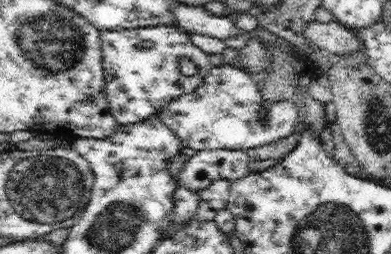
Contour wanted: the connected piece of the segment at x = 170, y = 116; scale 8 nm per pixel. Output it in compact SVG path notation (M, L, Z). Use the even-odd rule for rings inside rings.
M224 63L223 65L213 67L209 74L205 76L204 82L190 94L183 94L179 98L175 98L173 102L169 102L158 112L161 122L170 128L182 145L193 148L193 150L244 150L255 148L255 146L263 146L277 142L281 138L289 136L298 123L298 109L295 104L288 101L273 102L271 108L266 112L266 119L261 119L261 109L264 105L262 92L257 84L253 82L253 78L246 71L239 67Z

